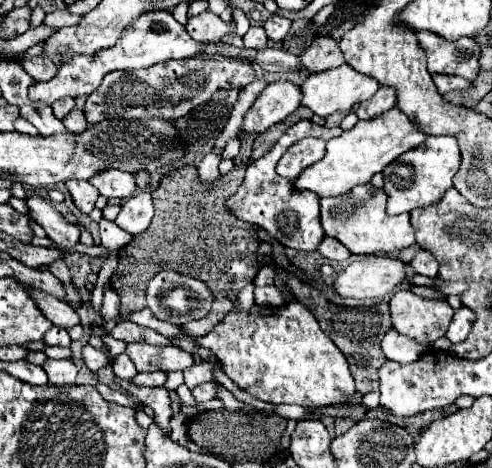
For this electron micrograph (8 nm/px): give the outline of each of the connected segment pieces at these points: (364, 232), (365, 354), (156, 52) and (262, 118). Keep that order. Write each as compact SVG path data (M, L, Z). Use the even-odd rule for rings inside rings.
M370 183L354 187L340 197L320 199L320 223L328 237L338 239L354 255L374 255L406 249L414 245L414 229L410 225L410 213L396 217L386 215L386 193L374 189Z
M294 275L288 277L288 287L290 291L294 291L294 299L300 301L304 307L308 307L314 317L318 319L322 331L334 341L334 345L344 353L348 365L350 365L350 371L352 371L352 377L356 379L356 391L366 395L370 391L376 391L378 385L380 385L380 379L378 379L378 367L386 361L384 353L382 353L382 347L380 347L380 341L384 337L384 333L388 329L392 329L392 323L390 323L390 307L388 303L380 303L380 311L378 309L344 309L344 307L336 307L332 303L326 301L326 297L312 289L310 285L302 283L300 279L296 279Z
M148 11L146 15L140 15L134 23L130 23L130 27L126 27L126 31L120 35L118 43L114 43L114 47L96 51L94 55L74 55L74 57L62 59L54 79L42 81L42 83L36 83L36 81L32 83L30 99L34 99L34 101L40 99L40 101L52 105L56 99L62 99L62 97L90 95L102 83L102 77L110 71L144 69L144 67L156 65L160 61L186 59L186 57L194 57L194 55L202 55L202 53L204 53L202 43L194 41L188 35L188 31L172 17L170 11Z
M290 81L270 83L252 103L252 107L246 111L244 121L240 125L240 133L244 135L264 133L272 125L292 115L294 109L298 109L300 99L302 99L302 91L298 85Z

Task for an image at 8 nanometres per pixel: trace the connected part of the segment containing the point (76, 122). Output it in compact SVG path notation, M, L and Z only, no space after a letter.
M74 107L74 109L70 111L70 115L66 115L66 119L64 119L62 123L64 123L64 127L66 127L70 133L82 133L82 131L86 131L86 127L88 127L88 123L86 123L86 119L84 119L84 111L82 111L80 107Z

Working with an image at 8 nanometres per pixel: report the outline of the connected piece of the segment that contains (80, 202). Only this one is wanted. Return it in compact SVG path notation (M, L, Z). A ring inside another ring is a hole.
M66 181L66 187L72 195L74 205L82 213L90 213L94 209L94 203L98 199L98 189L94 185L90 185L88 181Z

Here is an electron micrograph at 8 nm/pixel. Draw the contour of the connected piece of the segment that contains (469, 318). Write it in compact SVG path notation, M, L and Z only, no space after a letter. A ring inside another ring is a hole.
M468 307L458 309L452 317L452 323L450 323L448 331L446 331L446 337L450 339L450 343L462 343L468 337L474 319L476 319L474 311L470 311Z

